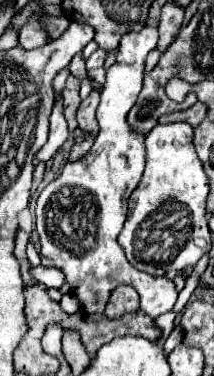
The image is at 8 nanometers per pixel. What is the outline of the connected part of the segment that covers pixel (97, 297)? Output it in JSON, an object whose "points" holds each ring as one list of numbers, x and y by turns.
{"points":[[145,25,141,31,129,31,121,37,121,45,119,45,119,51,117,51,117,63,107,69,107,81,105,81,103,91,101,91,101,103,97,107,99,133,95,137,93,147,81,159,65,163,61,175,57,179,53,179,41,191,41,195,37,199,37,207,35,207,41,255,43,255,45,263,49,263,49,265,63,271,65,285,71,287,71,293,79,299,81,309,89,315,103,313,111,291,119,285,135,287,135,291,141,295,141,309,153,319,167,313,167,311,171,311,173,305,177,303,177,295,179,295,179,291,177,291,177,287,171,279,153,277,145,271,135,269,125,259,125,255,123,255,123,251,117,243,117,235,121,233,123,223,125,223,127,199,135,191,135,187,137,187,137,183,143,175,143,167,145,167,145,139,143,139,145,135,135,133,127,125,127,113,133,107,133,103,137,101,137,95,141,91,141,81,143,81,145,57,147,57,149,51,153,51,157,47,157,39,159,39,157,27,149,27,149,25]]}

